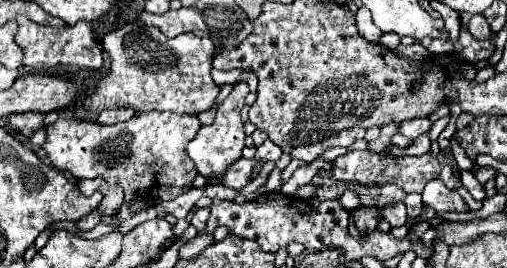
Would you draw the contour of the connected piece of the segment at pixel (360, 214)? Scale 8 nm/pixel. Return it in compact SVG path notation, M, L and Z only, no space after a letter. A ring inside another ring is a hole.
M356 207L350 211L350 219L354 221L356 229L358 231L364 231L364 233L370 233L376 229L376 223L378 223L378 215L374 213L374 209L366 209L366 207Z

